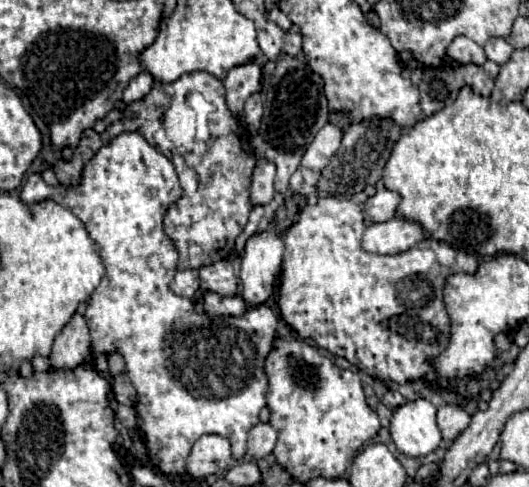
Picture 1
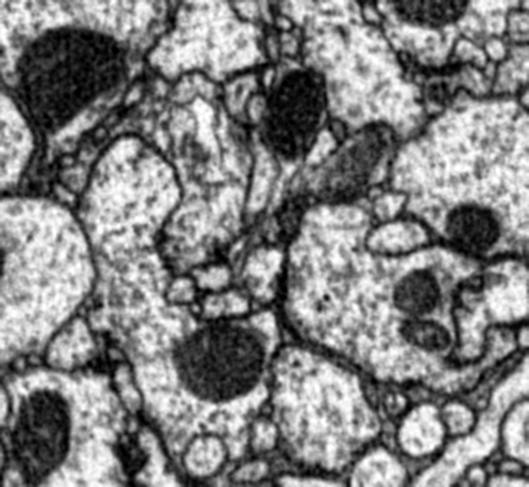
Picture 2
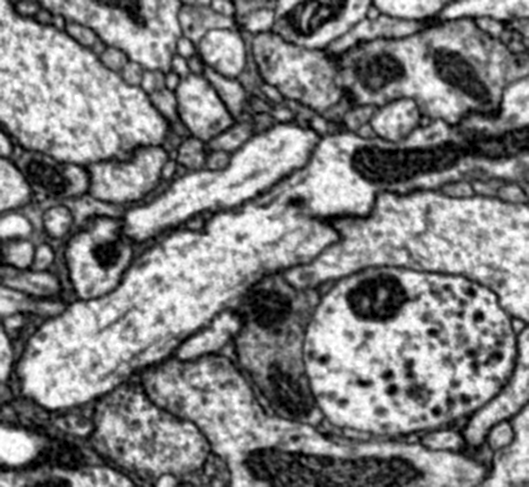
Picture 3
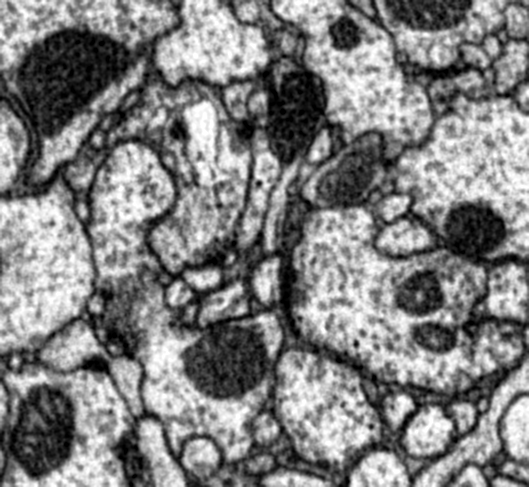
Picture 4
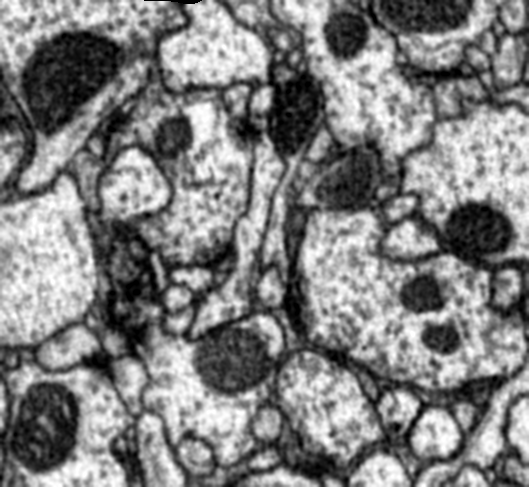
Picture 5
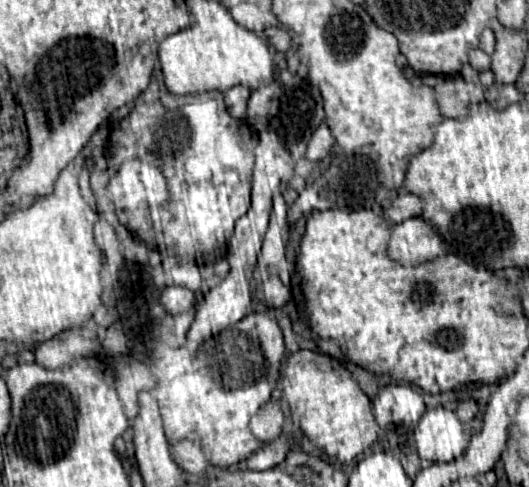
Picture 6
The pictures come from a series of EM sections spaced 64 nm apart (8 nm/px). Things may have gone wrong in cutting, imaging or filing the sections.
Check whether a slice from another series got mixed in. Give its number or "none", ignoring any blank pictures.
3

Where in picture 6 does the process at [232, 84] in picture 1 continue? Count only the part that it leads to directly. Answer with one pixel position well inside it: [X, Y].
[236, 100]

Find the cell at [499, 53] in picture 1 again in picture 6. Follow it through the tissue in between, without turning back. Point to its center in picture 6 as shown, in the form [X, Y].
[486, 38]

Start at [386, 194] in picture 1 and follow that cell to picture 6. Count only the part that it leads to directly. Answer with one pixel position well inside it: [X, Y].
[408, 206]

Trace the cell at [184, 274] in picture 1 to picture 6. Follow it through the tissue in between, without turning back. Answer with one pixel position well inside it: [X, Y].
[174, 301]

